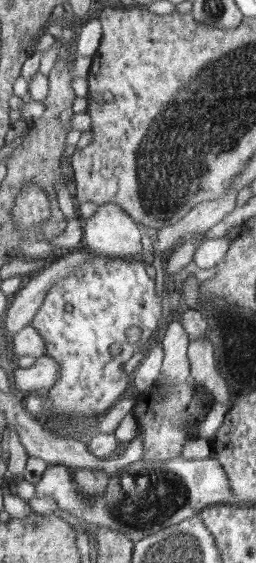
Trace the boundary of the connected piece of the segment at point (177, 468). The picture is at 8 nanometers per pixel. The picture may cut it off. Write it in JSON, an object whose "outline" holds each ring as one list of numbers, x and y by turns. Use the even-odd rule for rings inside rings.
{"outline":[[183,456,166,461,146,461,142,459,128,468,112,475,108,490,94,500,80,492,75,479,72,479,68,466,50,467,43,479,35,486,35,497,54,497,58,505,73,514,91,531,96,527,110,527,117,533,128,536,134,543,155,535,167,527,182,523,208,506,222,503,238,503,229,477,217,459,211,457,201,461]]}

